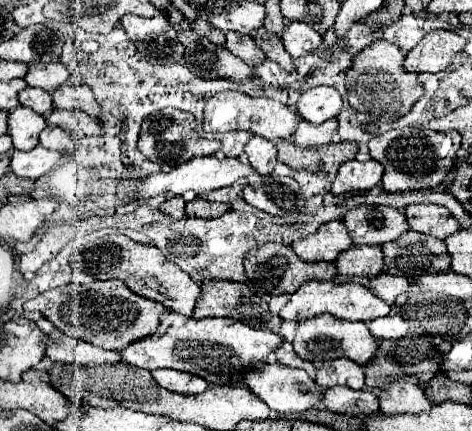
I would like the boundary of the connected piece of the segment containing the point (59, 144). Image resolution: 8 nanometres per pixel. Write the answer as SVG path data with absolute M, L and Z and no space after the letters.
M45 127L41 137L39 137L39 143L43 147L49 147L53 151L59 151L59 153L75 153L77 151L77 141L73 139L71 133L63 131L61 127Z

